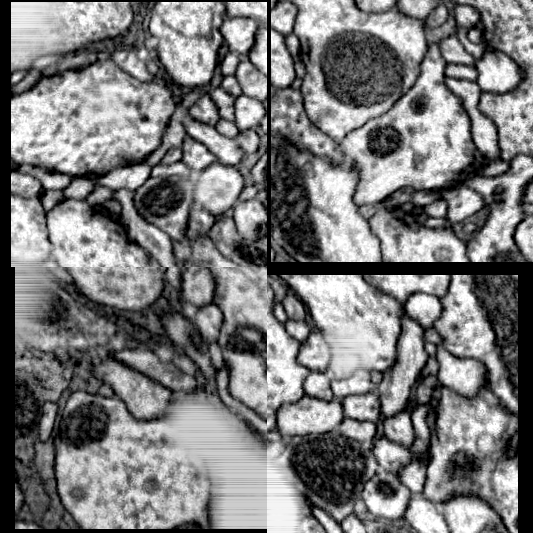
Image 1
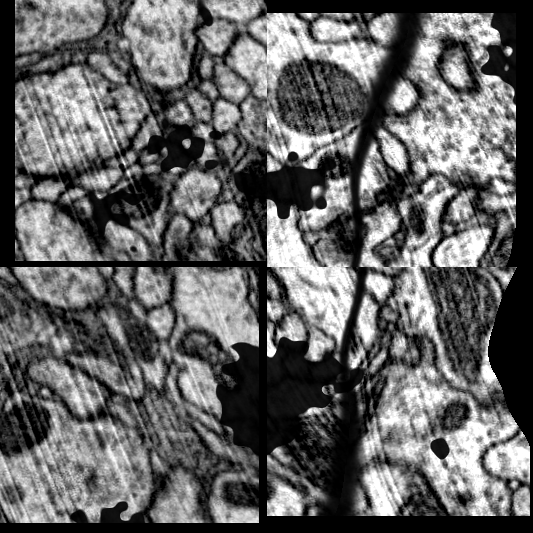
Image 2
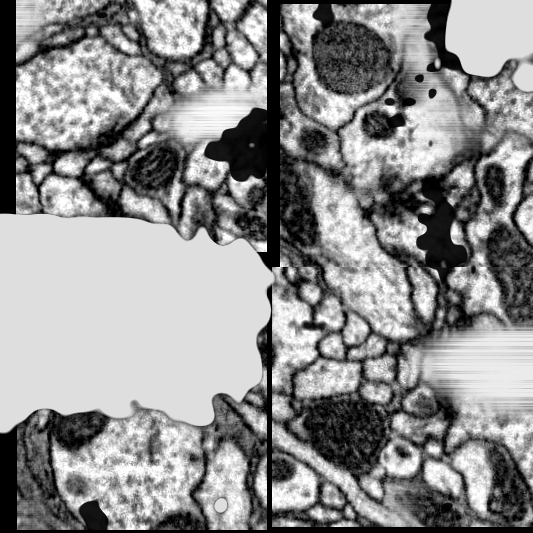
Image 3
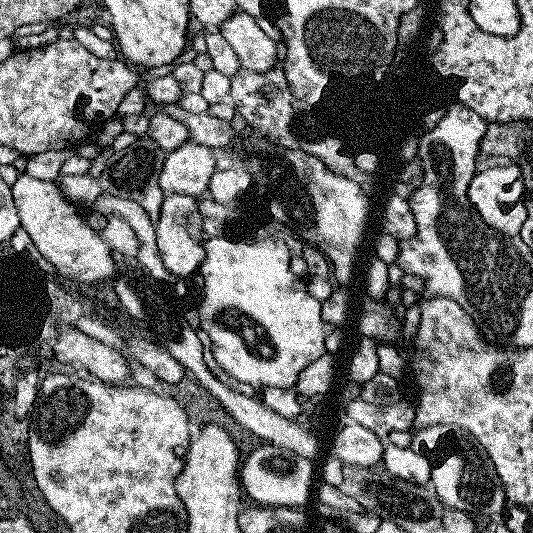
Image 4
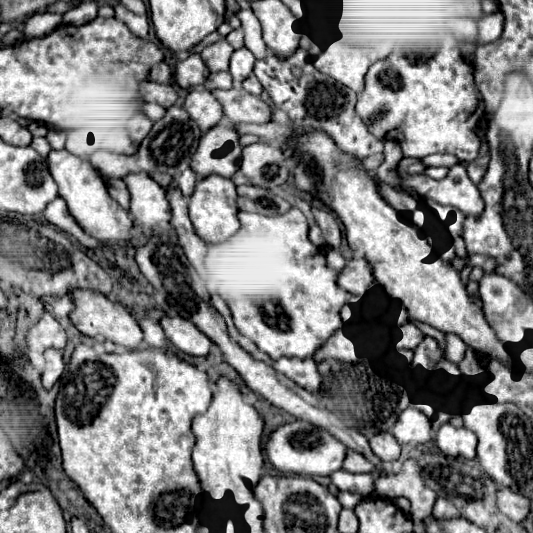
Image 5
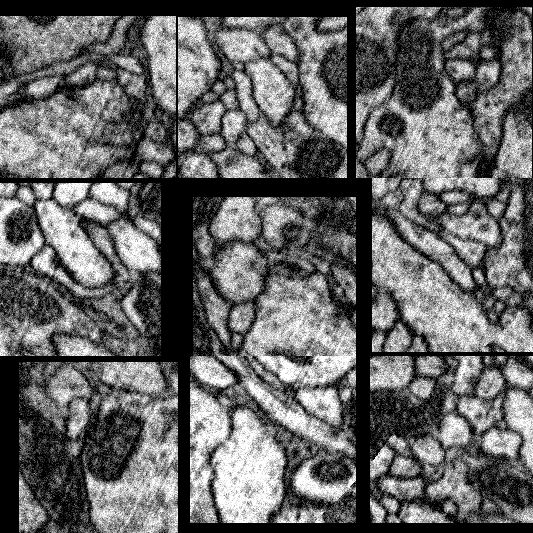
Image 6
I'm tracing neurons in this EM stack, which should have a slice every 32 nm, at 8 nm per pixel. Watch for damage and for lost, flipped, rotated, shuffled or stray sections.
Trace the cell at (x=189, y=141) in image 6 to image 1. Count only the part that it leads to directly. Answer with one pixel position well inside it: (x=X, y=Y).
(x=204, y=110)

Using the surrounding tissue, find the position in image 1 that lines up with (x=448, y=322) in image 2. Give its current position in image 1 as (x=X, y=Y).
(x=505, y=345)

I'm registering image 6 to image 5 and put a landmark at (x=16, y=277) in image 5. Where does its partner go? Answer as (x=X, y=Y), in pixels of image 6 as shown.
(x=4, y=329)

